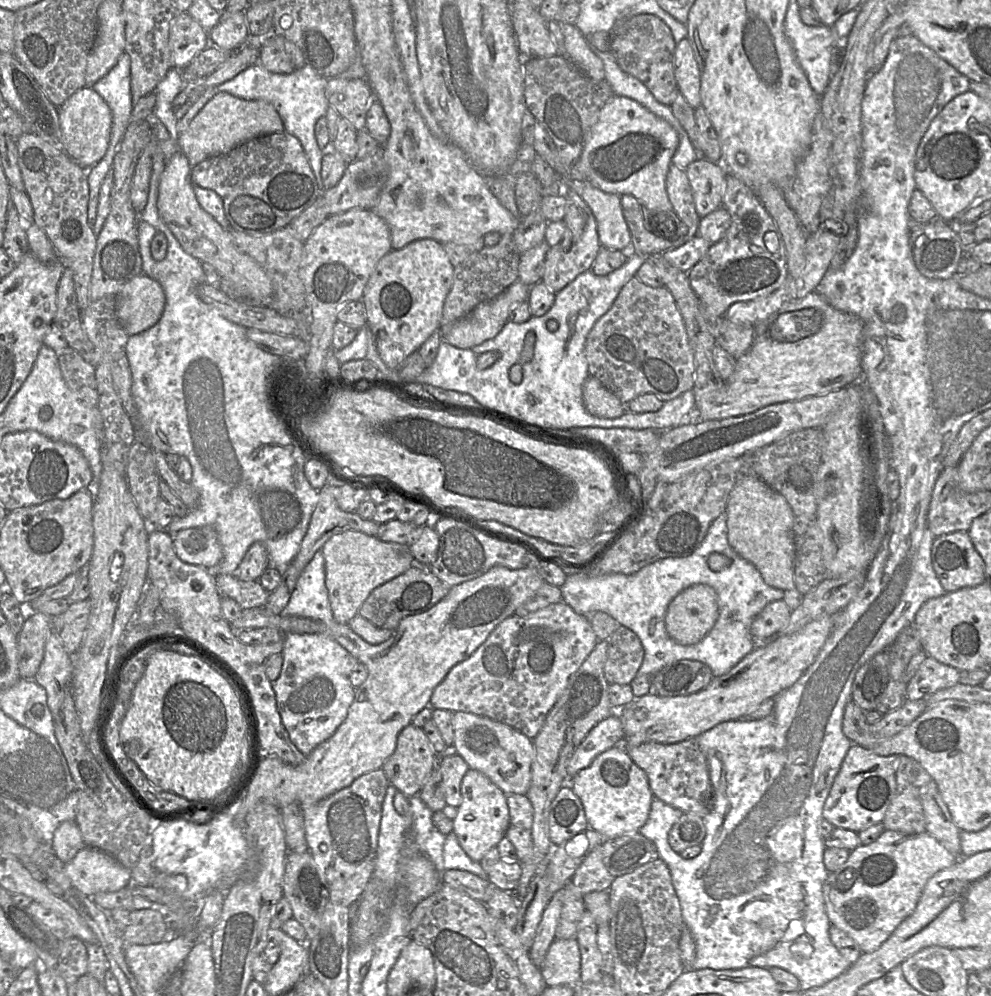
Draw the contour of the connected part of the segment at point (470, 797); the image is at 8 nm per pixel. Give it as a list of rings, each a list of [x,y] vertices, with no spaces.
[[[469,768],[461,783],[462,803],[453,820],[453,832],[465,853],[475,861],[497,846],[510,825],[507,795],[482,772]]]

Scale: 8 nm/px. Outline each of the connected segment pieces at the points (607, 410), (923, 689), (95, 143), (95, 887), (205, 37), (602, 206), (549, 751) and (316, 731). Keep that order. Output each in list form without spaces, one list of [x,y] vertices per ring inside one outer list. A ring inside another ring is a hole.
[[[589,375],[582,388],[583,402],[586,410],[599,418],[617,418],[627,407],[597,378]]]
[[[926,656],[914,676],[906,684],[906,699],[917,701],[960,682],[959,671]]]
[[[90,86],[71,95],[59,108],[61,148],[86,170],[99,163],[107,151],[112,113],[106,101]]]
[[[86,845],[65,864],[64,872],[88,896],[118,891],[127,887],[131,878],[131,871],[112,856]]]
[[[188,12],[177,15],[170,24],[169,44],[174,69],[182,71],[191,60],[212,45],[209,33]]]
[[[589,182],[577,184],[576,193],[590,208],[596,220],[601,245],[612,250],[629,250],[631,235],[623,215],[620,196],[603,192]]]
[[[598,641],[580,668],[570,677],[566,689],[548,713],[539,734],[533,739],[534,759],[531,784],[527,796],[534,810],[532,827],[534,851],[532,862],[521,862],[521,877],[513,892],[519,902],[526,896],[531,881],[551,854],[551,840],[549,838],[550,808],[560,788],[564,786],[564,780],[569,778],[566,768],[570,758],[590,730],[616,710],[611,705],[608,692],[609,683],[604,675],[607,654],[608,642]]]
[[[285,634],[282,650],[283,666],[280,676],[272,682],[277,709],[292,743],[306,757],[322,742],[329,739],[346,719],[355,698],[356,689],[349,676],[342,672],[342,664],[350,654],[337,641],[323,634]]]

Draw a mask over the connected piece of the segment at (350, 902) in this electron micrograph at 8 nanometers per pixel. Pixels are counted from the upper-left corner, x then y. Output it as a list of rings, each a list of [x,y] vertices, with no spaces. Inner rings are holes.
[[[374,862],[366,864],[358,873],[349,878],[337,878],[329,884],[330,901],[351,907],[355,905],[369,879],[373,875]]]

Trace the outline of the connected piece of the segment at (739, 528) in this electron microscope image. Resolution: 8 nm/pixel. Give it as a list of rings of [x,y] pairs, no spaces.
[[[757,476],[745,477],[739,480],[730,491],[724,513],[727,540],[732,549],[757,568],[767,585],[782,591],[794,589],[794,515],[786,499]]]

